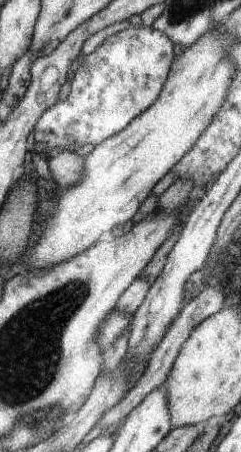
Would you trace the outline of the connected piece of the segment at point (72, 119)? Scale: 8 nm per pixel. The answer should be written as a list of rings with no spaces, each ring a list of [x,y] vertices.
[[[133,24],[132,27],[107,38],[92,54],[85,55],[76,63],[67,100],[50,106],[41,115],[31,132],[31,142],[46,144],[48,149],[56,146],[66,149],[72,142],[78,142],[80,145],[91,143],[97,146],[101,141],[127,128],[129,123],[147,110],[160,95],[173,62],[173,46],[174,42],[167,35],[152,26],[136,27]]]

